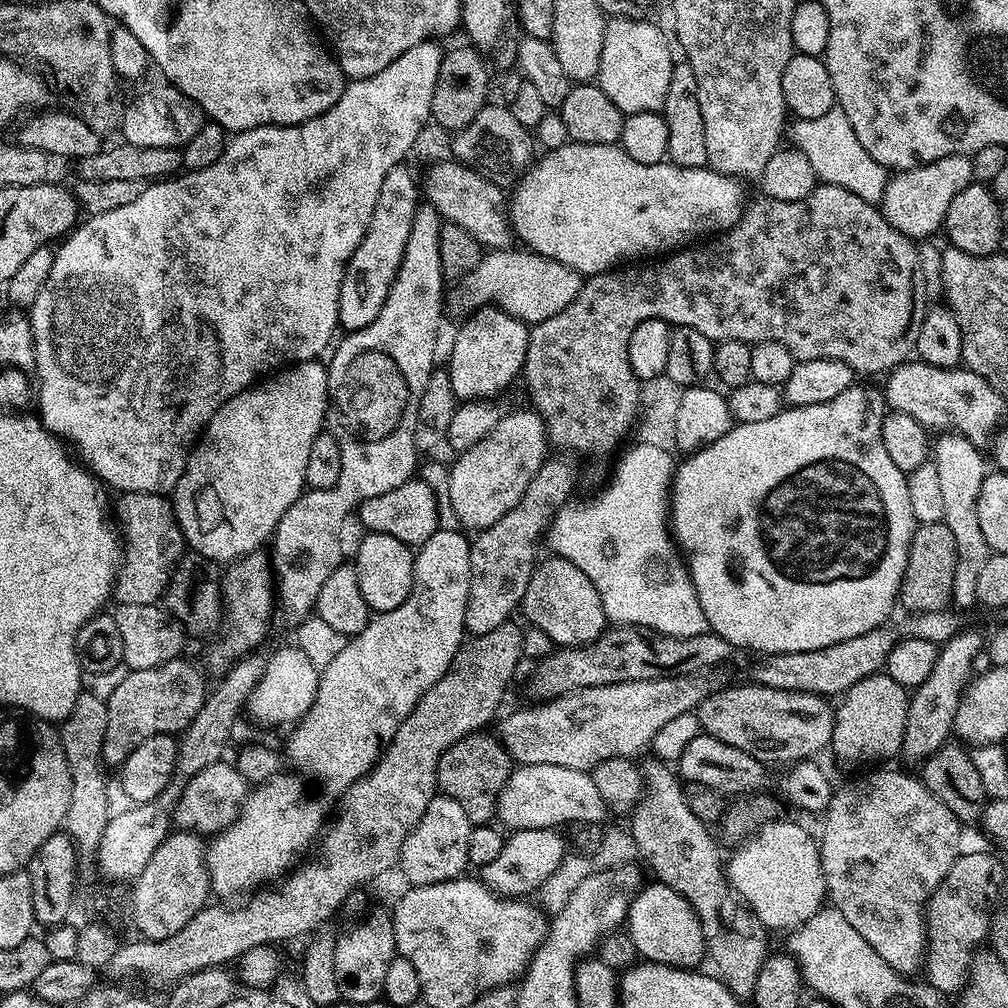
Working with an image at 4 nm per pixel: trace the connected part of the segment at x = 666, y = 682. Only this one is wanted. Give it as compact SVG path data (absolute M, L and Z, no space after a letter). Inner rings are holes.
M709 670L697 672L695 675L627 680L621 684L581 688L579 692L570 692L566 696L557 696L555 700L537 703L537 708L520 708L517 712L510 713L504 721L499 721L501 724L498 736L517 765L564 766L567 769L587 772L610 758L639 757L639 752L651 745L652 740L668 722L679 715L695 713L704 699L729 687L729 684L730 680L724 670Z

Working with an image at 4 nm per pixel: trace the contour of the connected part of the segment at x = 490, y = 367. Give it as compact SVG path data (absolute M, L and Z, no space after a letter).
M498 307L475 309L452 340L452 353L448 356L446 371L454 394L464 402L484 402L487 396L504 392L523 373L528 349L529 325L506 314Z

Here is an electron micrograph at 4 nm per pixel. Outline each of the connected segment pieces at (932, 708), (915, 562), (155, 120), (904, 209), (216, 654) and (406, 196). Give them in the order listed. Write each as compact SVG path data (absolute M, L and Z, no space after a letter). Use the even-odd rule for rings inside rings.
M972 626L965 627L964 631L939 645L940 653L934 662L934 670L930 670L930 678L926 678L926 682L922 682L911 693L909 713L906 714L902 756L913 766L919 765L927 756L949 743L956 726L956 710L964 697L965 688L974 676L974 658L982 655L985 648L985 633L975 632Z
M943 522L921 524L912 535L910 550L906 558L906 570L902 574L902 586L898 597L899 607L905 613L942 610L952 604L952 583L956 565L954 534Z
M161 83L161 88L148 88L132 105L125 107L120 120L119 133L123 143L134 146L162 146L163 148L183 149L185 144L198 134L206 122L201 108L196 105L186 92L180 92L171 84Z
M971 156L938 158L938 162L923 164L921 168L895 173L889 179L878 207L883 212L886 222L894 226L894 230L920 242L928 238L924 236L932 236L943 229L950 202L954 202L954 197L962 194L962 190L966 190L970 183L973 183Z
M254 551L227 565L222 576L222 631L216 645L208 652L208 664L223 674L249 650L256 650L268 636L272 624L272 607L278 604L274 595L274 569L267 551Z
M402 162L382 178L382 190L378 190L378 203L374 205L374 214L370 218L370 226L344 271L342 290L340 291L339 327L348 332L357 332L382 310L386 298L392 289L400 263L404 258L406 240L410 238L411 227L414 226L416 207L422 203L422 192L418 187L418 176Z

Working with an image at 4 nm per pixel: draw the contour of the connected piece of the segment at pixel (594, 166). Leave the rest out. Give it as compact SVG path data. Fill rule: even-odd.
M569 142L560 149L545 151L542 156L520 177L511 189L512 196L510 192L507 210L515 239L519 243L521 240L524 243L521 245L537 256L562 262L562 266L573 268L588 278L635 261L632 260L635 256L652 256L655 252L671 254L683 250L713 234L729 232L744 217L745 185L733 176L723 176L707 166L679 168L671 162L634 162L634 158L616 144Z

